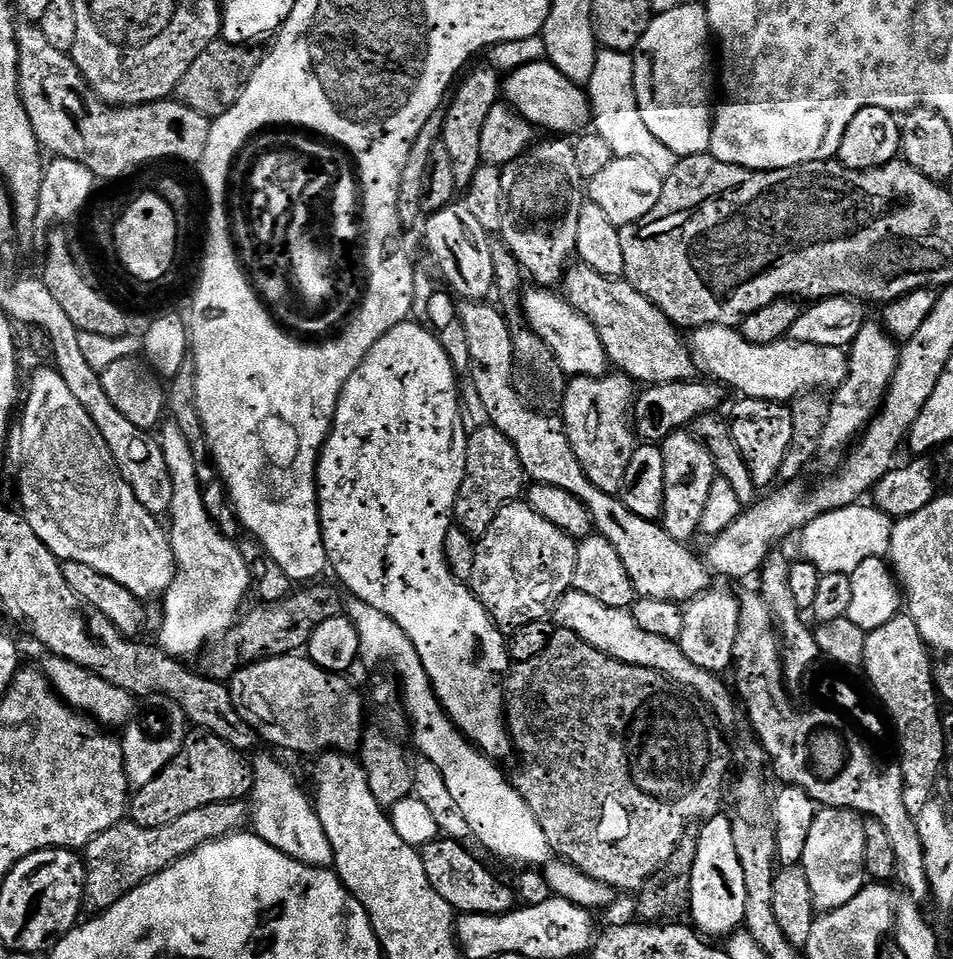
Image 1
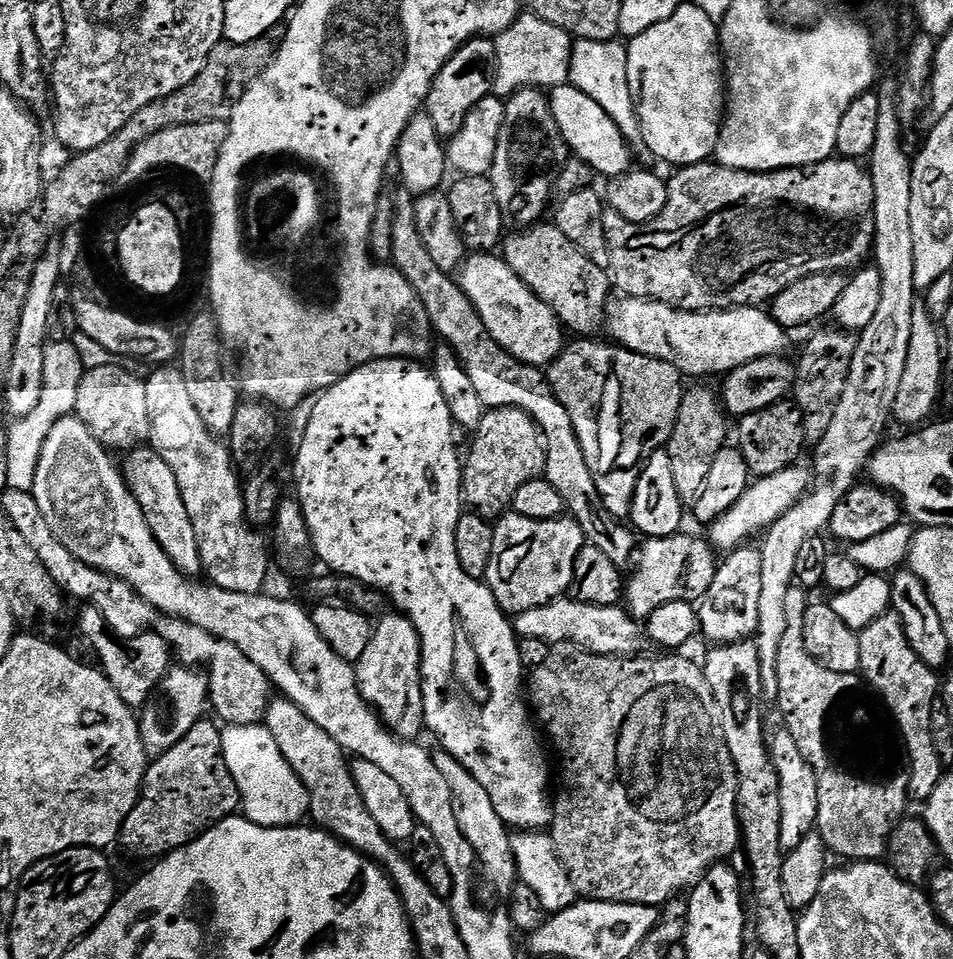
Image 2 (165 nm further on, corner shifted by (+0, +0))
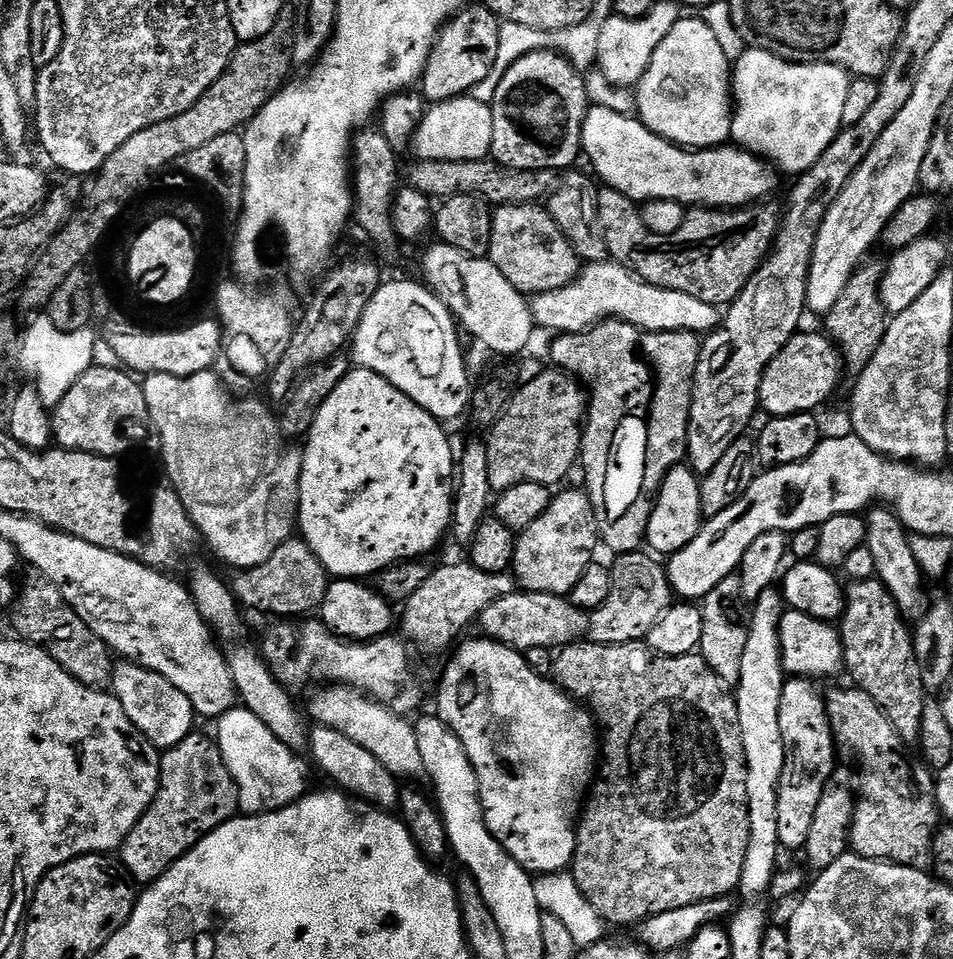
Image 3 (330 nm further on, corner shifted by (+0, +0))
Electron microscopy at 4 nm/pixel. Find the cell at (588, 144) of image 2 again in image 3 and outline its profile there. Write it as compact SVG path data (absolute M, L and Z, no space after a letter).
M589 107L582 126L580 143L586 160L588 156L589 162L596 164L596 172L604 179L603 183L626 194L634 202L673 200L685 206L731 210L755 205L776 188L777 173L761 157L753 156L751 152L735 146L685 150L679 144L671 144L669 140L654 134L639 118L615 113L606 108Z

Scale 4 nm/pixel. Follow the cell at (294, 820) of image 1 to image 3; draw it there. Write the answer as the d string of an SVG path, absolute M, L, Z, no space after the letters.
M233 706L215 724L214 739L236 783L241 813L276 812L305 795L304 764L296 757L299 755L278 742L278 738L270 734L268 727L249 708Z

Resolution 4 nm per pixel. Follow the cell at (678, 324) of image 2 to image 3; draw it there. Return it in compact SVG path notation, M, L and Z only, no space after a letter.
M615 262L585 263L575 280L558 290L531 297L530 305L535 327L549 328L552 334L587 332L606 320L621 320L648 332L697 334L711 334L722 323L722 312L717 305L702 302L685 292L647 284L625 265Z

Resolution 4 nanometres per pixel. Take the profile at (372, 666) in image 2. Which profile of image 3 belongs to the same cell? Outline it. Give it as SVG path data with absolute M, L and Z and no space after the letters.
M582 490L558 492L542 517L515 537L516 549L513 551L510 572L516 575L520 584L515 584L507 571L487 573L471 562L437 567L430 578L422 582L421 588L414 590L414 594L410 594L408 601L402 605L403 639L413 645L421 644L428 652L440 652L459 634L460 628L467 624L475 625L481 612L486 611L498 598L506 598L511 592L517 591L518 585L527 593L569 595L580 573L588 569L595 557L593 554L600 546L599 535L600 527L597 526L591 497Z

